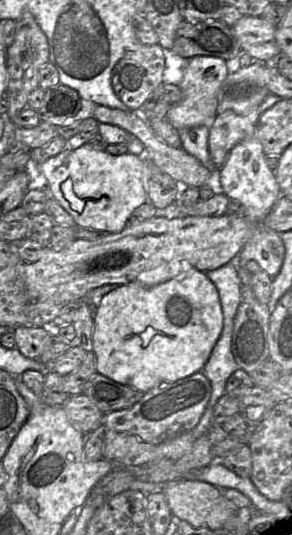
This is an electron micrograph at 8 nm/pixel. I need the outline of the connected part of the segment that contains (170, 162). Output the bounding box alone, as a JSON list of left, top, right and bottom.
[74,99,224,194]

